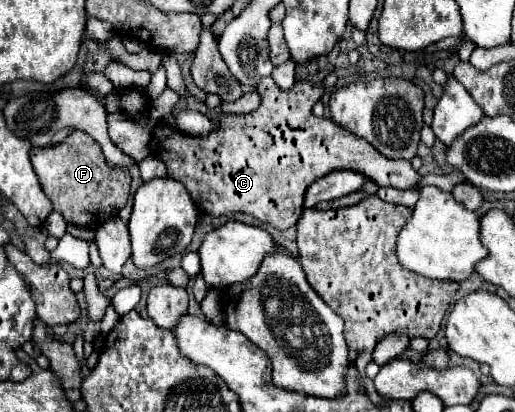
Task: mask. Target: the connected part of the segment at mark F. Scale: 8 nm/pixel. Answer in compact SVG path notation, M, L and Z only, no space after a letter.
M73 131L63 143L33 147L31 163L43 193L69 225L83 229L99 229L107 219L117 217L129 199L131 175L127 171L111 171L105 163L101 147L83 131Z

